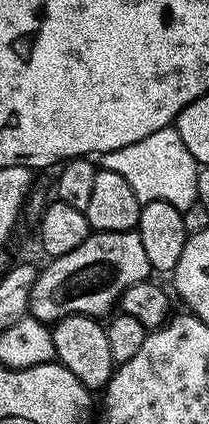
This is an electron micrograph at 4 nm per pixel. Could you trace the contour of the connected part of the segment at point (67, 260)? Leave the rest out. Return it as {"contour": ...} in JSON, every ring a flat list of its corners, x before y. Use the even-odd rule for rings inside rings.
{"contour":[[136,231,91,232,90,237,84,239,80,247,76,247,76,251,49,258,45,263,46,266,42,265,37,270,31,291,29,316,47,323,59,321,68,315,105,318,111,312,110,307,121,302,128,287,147,280,152,273,148,255,144,252,144,243,140,243,140,235]]}

